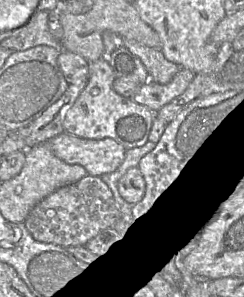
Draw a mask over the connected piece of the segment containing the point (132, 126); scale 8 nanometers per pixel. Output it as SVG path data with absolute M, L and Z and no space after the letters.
M107 56L88 62L88 67L89 75L85 88L64 114L62 121L64 132L84 139L111 138L126 150L146 144L156 114L146 106L114 91L113 82L116 77Z

